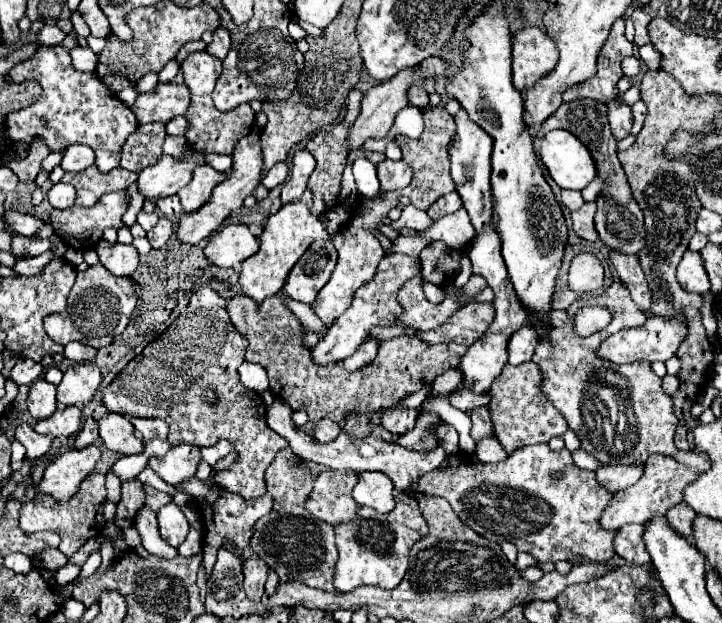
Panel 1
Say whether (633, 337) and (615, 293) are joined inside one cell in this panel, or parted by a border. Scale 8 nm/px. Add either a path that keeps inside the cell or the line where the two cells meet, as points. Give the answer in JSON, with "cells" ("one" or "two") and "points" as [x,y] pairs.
{"cells":"two","points":[[647,317],[644,324],[638,326],[638,328],[623,329],[610,334],[596,348],[595,353],[597,359],[605,360],[612,364],[651,363]]}

